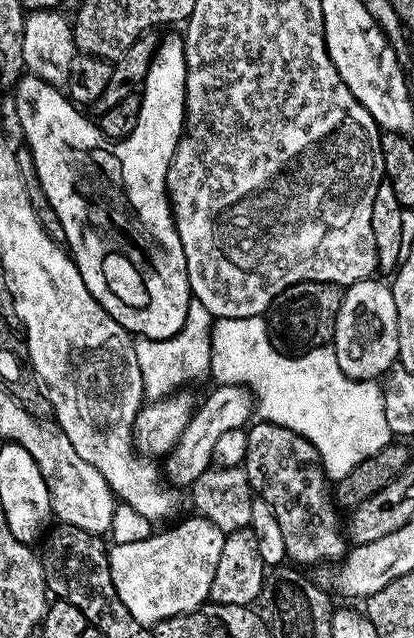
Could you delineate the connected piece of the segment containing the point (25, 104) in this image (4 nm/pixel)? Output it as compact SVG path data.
M165 36L156 49L156 56L150 63L150 71L144 80L142 96L140 97L140 114L138 123L134 123L134 131L130 135L113 139L105 137L99 124L91 116L85 115L57 86L46 83L40 77L24 75L16 85L16 121L24 132L23 144L32 152L34 167L38 171L38 179L42 183L42 191L46 191L46 199L50 199L50 207L58 215L62 223L62 231L66 231L66 245L70 256L76 262L78 271L82 275L82 283L94 295L94 299L106 310L122 328L136 337L149 337L150 339L170 339L190 320L190 306L194 300L192 288L188 282L186 271L186 251L182 251L182 239L178 239L176 220L172 218L172 202L168 199L168 172L170 159L174 159L174 151L178 147L180 138L184 135L184 100L186 99L186 55L184 54L184 38Z

